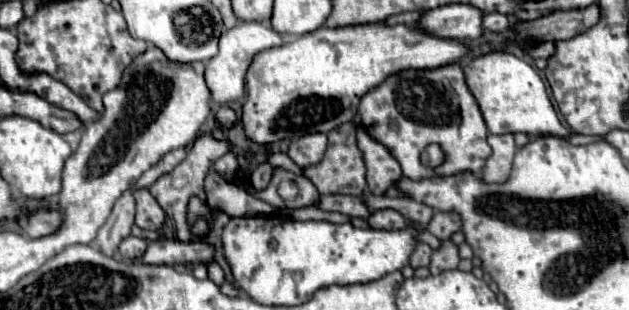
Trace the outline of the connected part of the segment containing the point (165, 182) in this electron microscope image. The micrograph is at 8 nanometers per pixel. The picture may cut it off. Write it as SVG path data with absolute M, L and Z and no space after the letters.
M204 134L204 136L200 136L200 138L192 144L192 148L190 148L190 152L188 152L188 156L186 156L186 160L184 160L182 164L178 164L170 174L164 174L162 178L158 178L158 180L150 186L150 194L156 198L156 202L162 206L162 210L164 210L170 218L174 218L174 222L176 222L176 236L178 236L180 242L186 242L186 244L190 244L190 242L204 242L204 244L214 246L214 260L224 268L226 280L234 284L233 275L230 267L226 264L224 252L222 252L222 240L220 240L220 236L218 236L213 229L206 234L202 234L202 236L192 234L192 230L190 230L190 226L188 226L188 222L186 222L186 206L188 206L190 196L202 192L204 176L208 174L210 166L212 166L228 148L232 148L238 156L251 160L251 155L248 152L238 149L233 144L230 144L228 140L214 140L210 134Z

